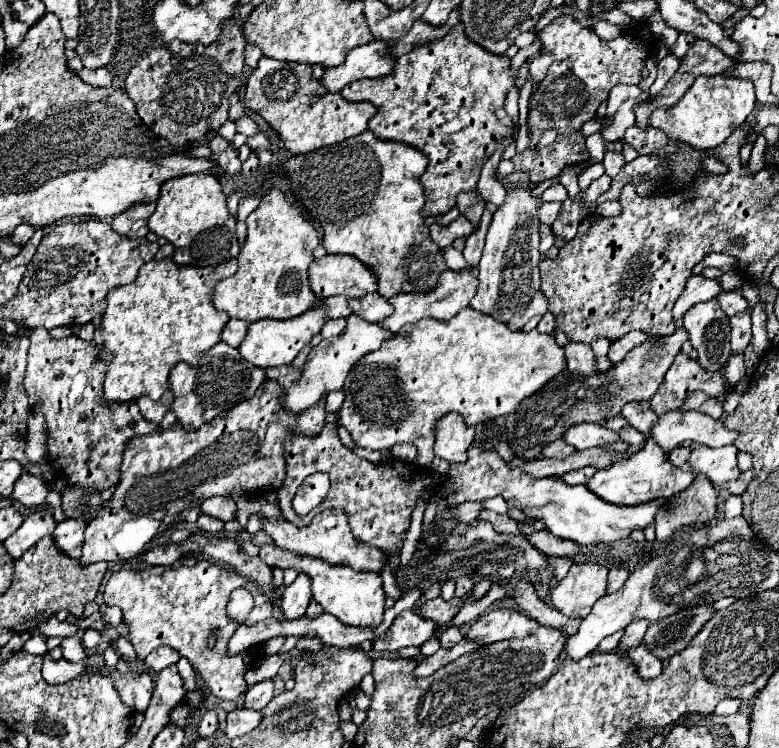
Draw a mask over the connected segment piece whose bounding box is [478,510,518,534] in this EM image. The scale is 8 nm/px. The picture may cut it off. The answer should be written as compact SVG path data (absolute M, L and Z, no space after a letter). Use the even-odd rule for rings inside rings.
M480 510L478 520L488 520L488 522L492 522L496 532L506 532L506 534L518 532L516 522L514 522L508 514L496 514L496 512L488 512L488 510Z

